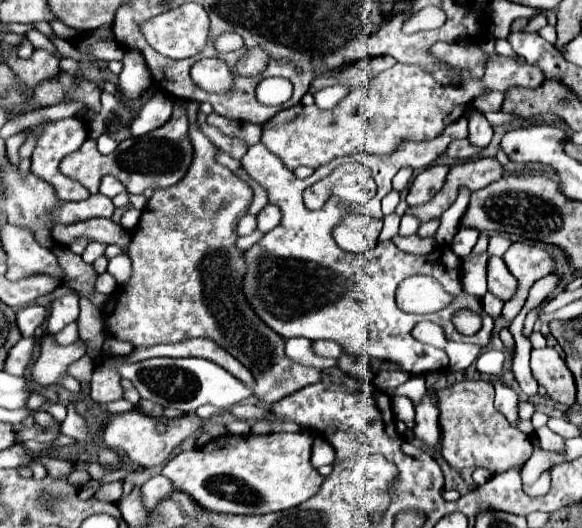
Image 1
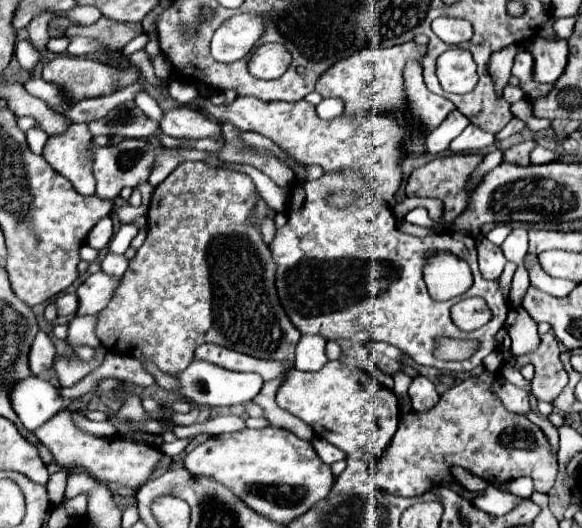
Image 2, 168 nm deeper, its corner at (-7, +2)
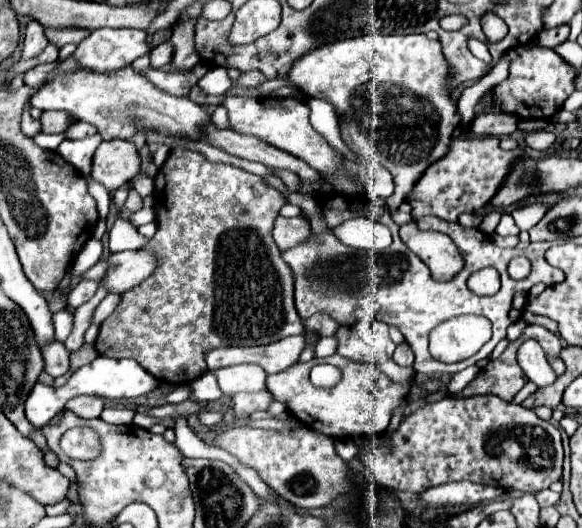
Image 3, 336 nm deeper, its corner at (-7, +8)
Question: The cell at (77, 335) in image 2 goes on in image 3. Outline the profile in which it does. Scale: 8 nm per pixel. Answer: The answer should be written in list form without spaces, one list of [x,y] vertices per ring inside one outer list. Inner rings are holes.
[[[107,294],[107,296],[101,300],[101,304],[95,308],[93,318],[91,318],[91,324],[99,326],[99,324],[115,310],[115,304],[119,304],[119,294]]]

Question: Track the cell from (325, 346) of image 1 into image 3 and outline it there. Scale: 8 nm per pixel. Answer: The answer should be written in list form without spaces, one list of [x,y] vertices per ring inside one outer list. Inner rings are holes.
[[[331,336],[331,338],[319,338],[319,342],[315,346],[315,354],[319,358],[331,356],[331,354],[335,354],[335,350],[337,350],[337,338],[335,336]]]

